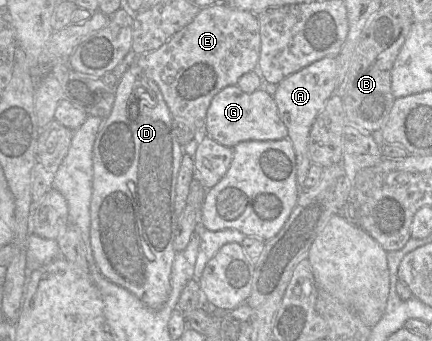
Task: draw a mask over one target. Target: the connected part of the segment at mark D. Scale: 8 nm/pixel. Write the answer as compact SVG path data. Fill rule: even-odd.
M135 62L118 81L112 110L94 143L90 242L100 273L151 308L160 308L171 289L170 275L176 256L173 242L178 225L176 182L183 154L183 146L174 135L172 115L159 87Z

